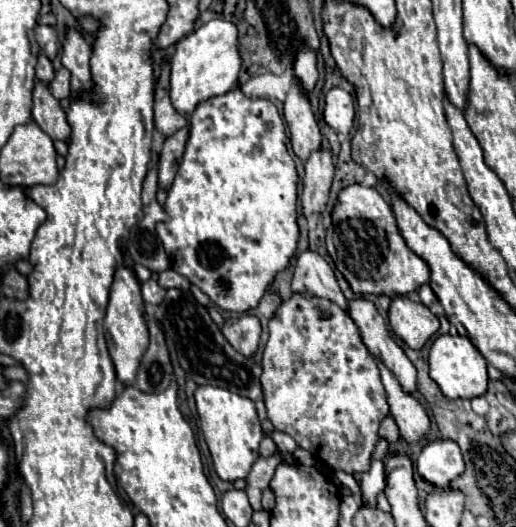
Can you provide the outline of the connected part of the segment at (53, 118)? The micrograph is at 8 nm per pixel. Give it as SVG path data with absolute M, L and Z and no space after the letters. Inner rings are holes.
M37 80L35 88L33 88L33 120L53 140L65 140L67 142L69 124L67 124L65 112L59 106L59 100L51 94L49 86L41 80Z

